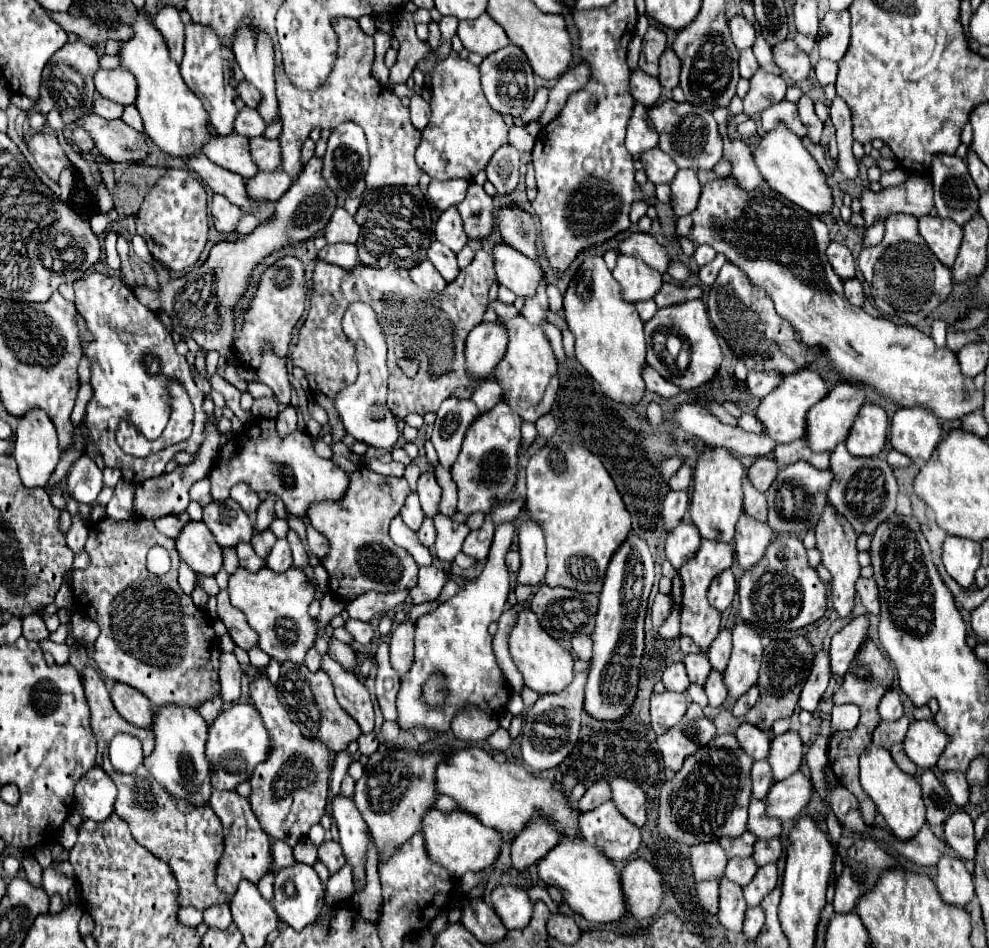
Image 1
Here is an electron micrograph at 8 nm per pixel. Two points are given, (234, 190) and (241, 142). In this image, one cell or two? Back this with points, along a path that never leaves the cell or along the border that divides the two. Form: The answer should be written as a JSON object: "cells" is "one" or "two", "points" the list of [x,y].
{"cells":"two","points":[[202,152],[213,163],[219,165],[219,167],[238,173],[239,175],[241,175],[241,177],[244,177],[246,180]]}

